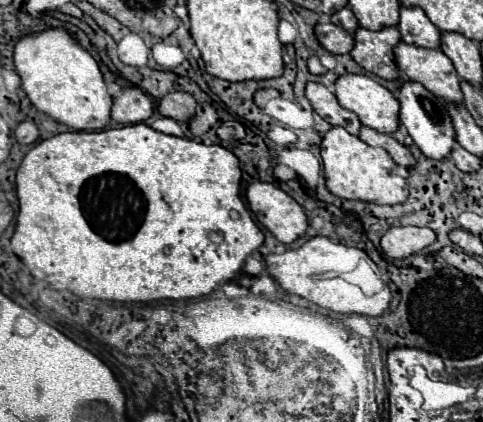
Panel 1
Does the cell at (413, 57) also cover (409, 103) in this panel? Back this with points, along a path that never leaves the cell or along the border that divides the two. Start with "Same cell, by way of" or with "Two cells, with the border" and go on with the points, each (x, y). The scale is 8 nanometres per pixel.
Two cells, with the border (410, 79), (414, 82), (419, 82), (432, 94), (443, 98), (445, 101)

